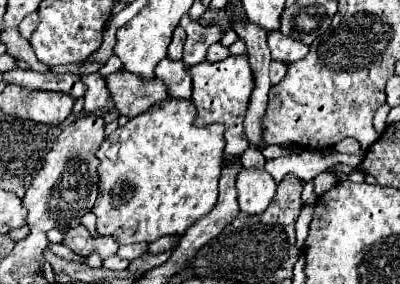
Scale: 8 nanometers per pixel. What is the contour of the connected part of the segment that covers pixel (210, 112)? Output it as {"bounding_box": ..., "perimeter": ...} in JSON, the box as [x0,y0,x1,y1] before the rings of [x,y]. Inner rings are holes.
{"bounding_box":[189,54,255,164],"perimeter":[[[247,54],[243,56],[229,56],[221,62],[201,62],[197,66],[189,68],[189,74],[193,78],[193,96],[191,102],[197,108],[199,116],[197,116],[197,124],[211,124],[211,122],[219,122],[225,124],[227,136],[231,136],[231,140],[225,140],[225,148],[223,148],[223,162],[231,164],[235,158],[239,158],[247,148],[247,136],[243,132],[243,120],[245,120],[245,112],[247,112],[247,104],[251,98],[251,92],[255,88],[253,82],[253,72],[247,60]]]}

